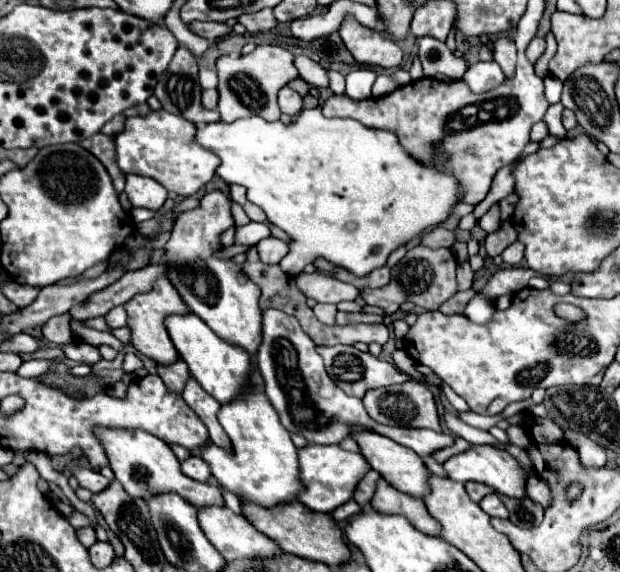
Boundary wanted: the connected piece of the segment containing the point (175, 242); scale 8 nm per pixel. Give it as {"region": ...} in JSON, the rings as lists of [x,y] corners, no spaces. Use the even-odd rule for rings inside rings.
{"region":[[[210,192],[196,208],[178,214],[176,220],[178,222],[166,244],[168,256],[164,264],[170,268],[168,280],[180,292],[188,308],[200,316],[218,338],[246,350],[248,354],[256,354],[262,344],[262,308],[258,306],[260,288],[242,274],[242,266],[212,256],[220,248],[220,232],[234,226],[230,198],[222,192]]]}

